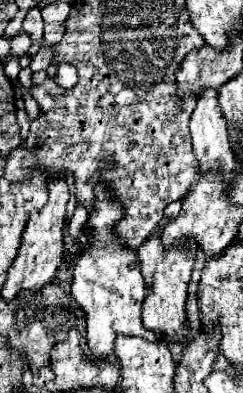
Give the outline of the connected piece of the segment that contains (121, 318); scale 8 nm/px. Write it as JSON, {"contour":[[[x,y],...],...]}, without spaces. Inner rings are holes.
{"contour":[[[96,187],[96,207],[90,213],[86,229],[90,229],[90,245],[80,255],[74,267],[72,297],[84,311],[86,317],[86,339],[92,359],[106,361],[114,353],[114,341],[118,333],[122,335],[148,335],[148,341],[156,341],[154,331],[144,331],[142,327],[142,301],[148,295],[148,287],[140,273],[140,261],[136,251],[128,251],[116,243],[112,227],[116,219],[124,215],[120,203],[116,205],[112,193],[106,187]]]}

